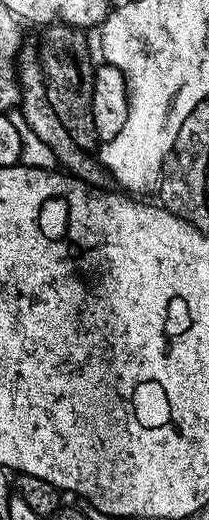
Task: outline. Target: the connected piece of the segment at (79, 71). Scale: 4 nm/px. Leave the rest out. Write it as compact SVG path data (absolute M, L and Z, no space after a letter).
M52 24L44 31L44 43L40 46L38 61L44 72L44 87L50 100L50 108L58 120L62 120L62 128L70 132L70 140L78 144L78 148L92 152L98 146L100 137L94 128L94 61L92 62L92 50L88 47L88 42L83 29L76 29L65 24Z

